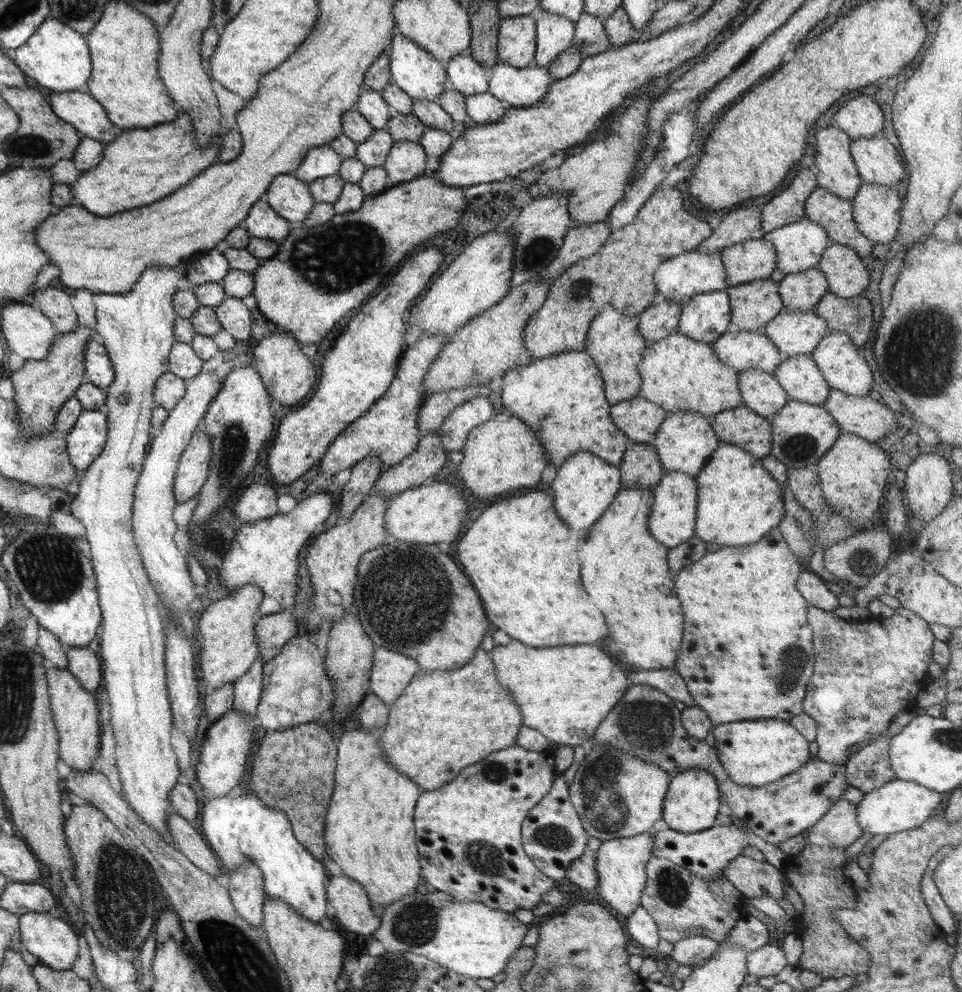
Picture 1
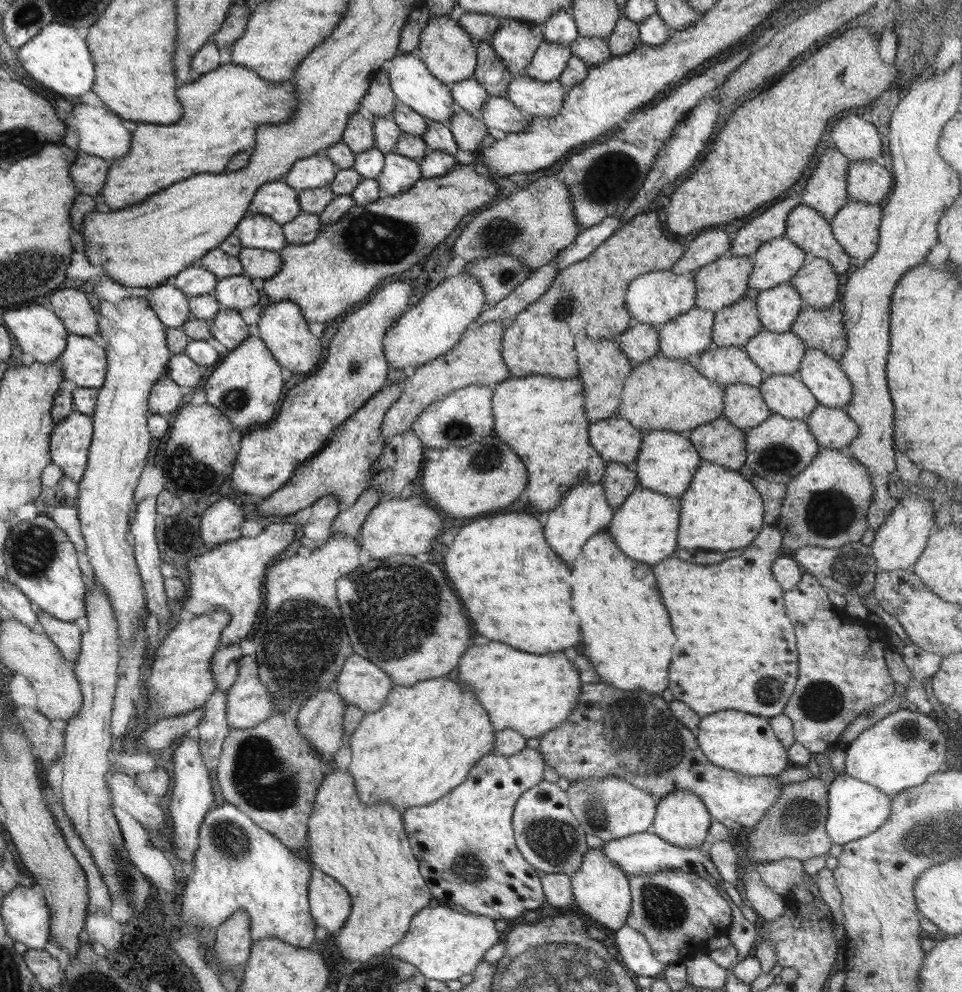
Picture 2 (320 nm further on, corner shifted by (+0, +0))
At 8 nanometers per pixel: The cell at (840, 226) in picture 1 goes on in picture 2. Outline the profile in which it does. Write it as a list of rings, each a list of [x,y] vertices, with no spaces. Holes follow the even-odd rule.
[[[805,204],[788,214],[785,236],[810,257],[827,260],[836,274],[844,274],[855,263],[834,238],[829,221]]]

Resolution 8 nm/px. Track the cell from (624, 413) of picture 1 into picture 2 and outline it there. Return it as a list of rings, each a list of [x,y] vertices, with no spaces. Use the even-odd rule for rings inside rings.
[[[616,416],[590,423],[590,445],[606,463],[633,465],[638,456],[644,434],[630,423]]]

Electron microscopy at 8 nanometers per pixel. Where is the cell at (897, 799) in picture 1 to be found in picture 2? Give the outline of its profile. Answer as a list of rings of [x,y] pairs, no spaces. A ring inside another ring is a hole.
[[[838,774],[827,788],[825,829],[833,844],[845,845],[874,832],[889,817],[892,795],[860,782],[847,774]]]

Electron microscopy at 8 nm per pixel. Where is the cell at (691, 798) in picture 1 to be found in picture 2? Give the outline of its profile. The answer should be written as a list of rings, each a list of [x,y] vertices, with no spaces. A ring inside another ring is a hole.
[[[677,790],[659,799],[651,831],[678,848],[699,848],[708,836],[708,828],[713,818],[706,805],[689,790]]]

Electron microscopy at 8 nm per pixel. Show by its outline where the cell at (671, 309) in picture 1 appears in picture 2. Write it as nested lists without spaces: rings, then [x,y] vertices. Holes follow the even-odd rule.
[[[632,323],[629,328],[615,338],[621,351],[634,369],[649,358],[659,354],[659,331],[649,324]]]

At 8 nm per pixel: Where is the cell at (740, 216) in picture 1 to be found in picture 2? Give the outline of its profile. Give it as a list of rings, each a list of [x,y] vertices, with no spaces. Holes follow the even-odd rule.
[[[717,226],[696,236],[684,254],[674,263],[671,271],[674,274],[695,272],[711,262],[720,258],[730,258],[732,255],[728,232]]]

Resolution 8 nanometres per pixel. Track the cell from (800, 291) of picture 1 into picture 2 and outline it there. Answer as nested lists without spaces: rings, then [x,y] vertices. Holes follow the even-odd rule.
[[[789,282],[768,290],[759,291],[755,303],[758,318],[760,319],[763,329],[769,330],[770,332],[777,332],[778,334],[790,331],[798,313],[804,309],[802,297],[799,296],[797,290],[792,288]]]

